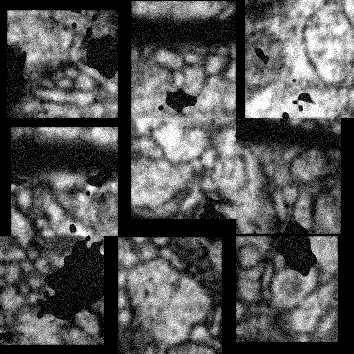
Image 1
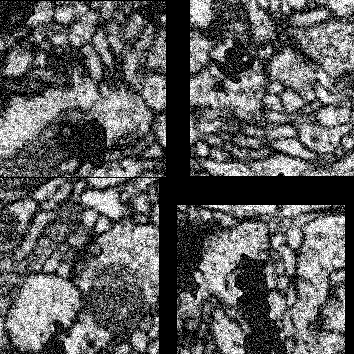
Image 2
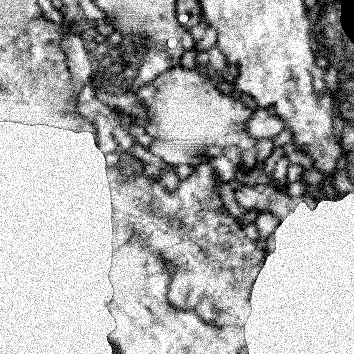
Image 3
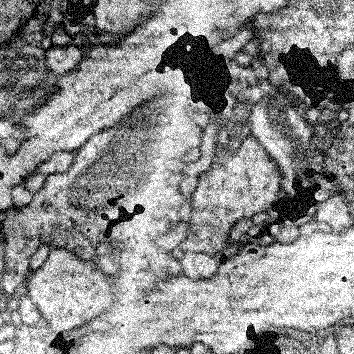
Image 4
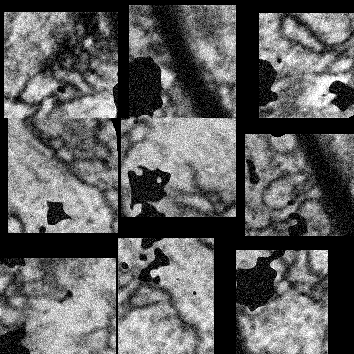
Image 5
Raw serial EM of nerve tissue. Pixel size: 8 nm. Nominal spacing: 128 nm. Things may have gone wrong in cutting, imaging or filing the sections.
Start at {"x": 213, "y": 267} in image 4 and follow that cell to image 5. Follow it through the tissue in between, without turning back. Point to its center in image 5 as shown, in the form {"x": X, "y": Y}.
{"x": 321, "y": 258}

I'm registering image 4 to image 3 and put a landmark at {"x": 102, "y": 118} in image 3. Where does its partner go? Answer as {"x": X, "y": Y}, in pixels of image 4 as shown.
{"x": 242, "y": 111}

